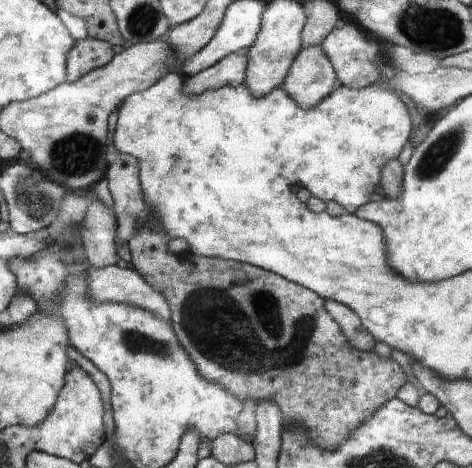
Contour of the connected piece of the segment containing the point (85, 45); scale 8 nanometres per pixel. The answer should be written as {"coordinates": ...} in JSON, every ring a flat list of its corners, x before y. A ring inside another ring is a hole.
{"coordinates":[[91,36,78,40,67,64,68,81,79,81,82,77,95,72,97,68,111,64,115,59,115,49,109,41]]}

